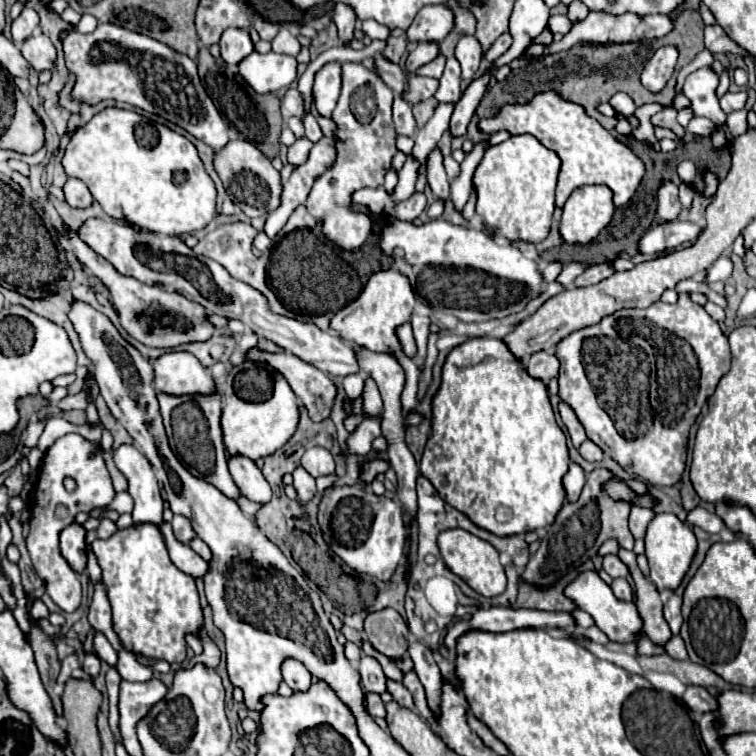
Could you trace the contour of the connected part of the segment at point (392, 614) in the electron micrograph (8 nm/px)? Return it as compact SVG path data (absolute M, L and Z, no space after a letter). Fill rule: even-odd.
M381 609L365 617L365 635L369 643L389 659L397 661L407 651L409 627L395 609Z

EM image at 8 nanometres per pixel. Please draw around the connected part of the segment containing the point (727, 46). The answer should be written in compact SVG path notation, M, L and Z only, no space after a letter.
M719 25L705 27L705 47L711 53L733 53L741 57L751 57L743 47L739 47L733 39L729 39L727 33Z

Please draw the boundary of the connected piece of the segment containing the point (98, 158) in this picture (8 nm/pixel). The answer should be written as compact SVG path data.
M107 107L95 113L91 121L79 127L69 139L69 145L63 155L63 169L67 177L81 179L107 215L115 219L123 219L141 229L149 229L153 233L163 233L163 235L187 235L197 229L203 229L215 217L217 189L213 179L207 175L195 145L187 137L171 131L162 124L161 131L153 131L147 127L147 135L151 133L149 135L151 143L141 145L135 133L137 127L147 127L147 121L131 109Z

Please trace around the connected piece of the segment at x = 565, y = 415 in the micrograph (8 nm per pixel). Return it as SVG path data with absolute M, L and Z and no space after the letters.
M563 401L559 403L559 415L561 415L561 419L563 419L563 423L565 423L565 427L567 427L569 435L571 435L573 445L579 449L579 445L581 445L581 443L587 439L583 425L579 423L577 415L573 413L573 409L571 409L567 403L563 403Z

